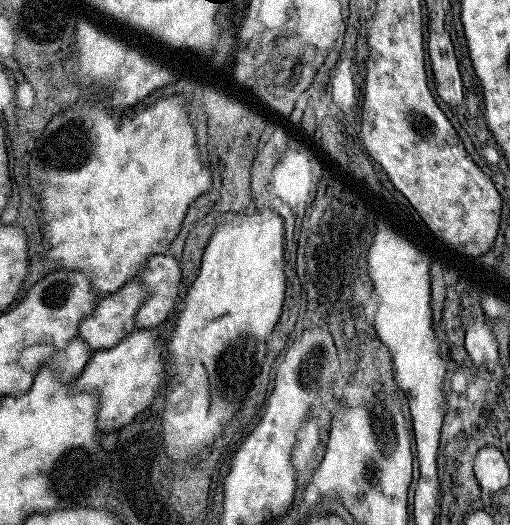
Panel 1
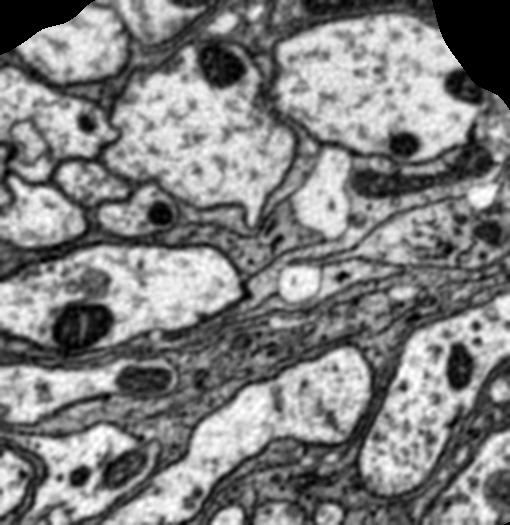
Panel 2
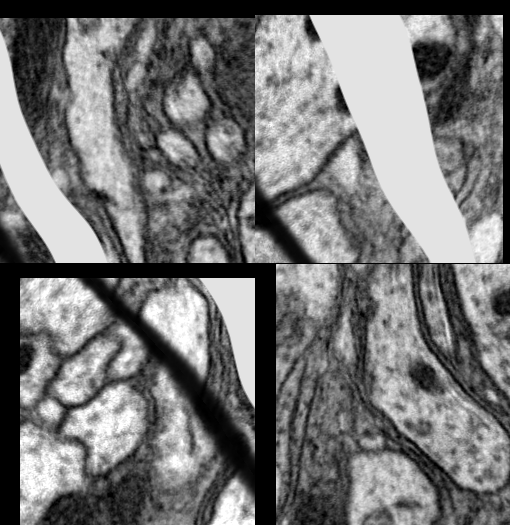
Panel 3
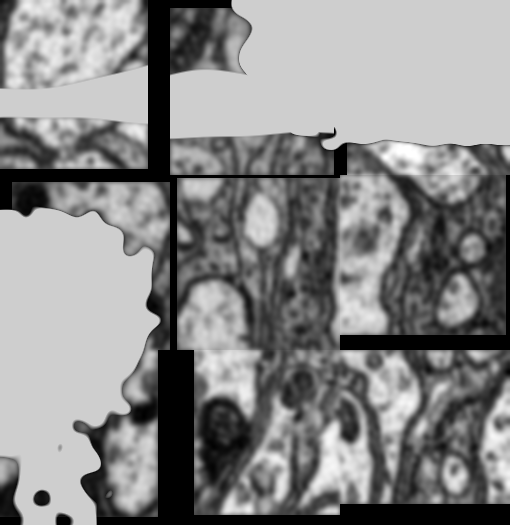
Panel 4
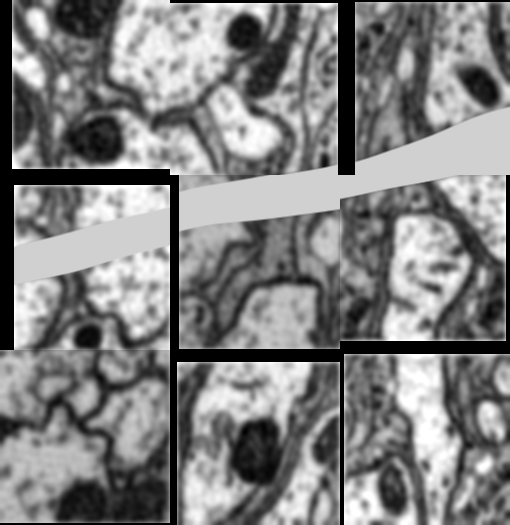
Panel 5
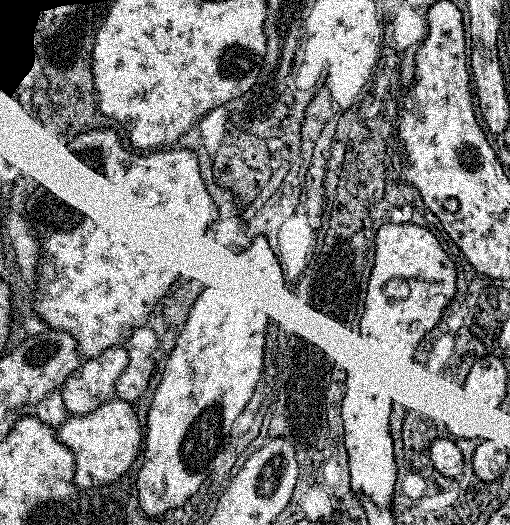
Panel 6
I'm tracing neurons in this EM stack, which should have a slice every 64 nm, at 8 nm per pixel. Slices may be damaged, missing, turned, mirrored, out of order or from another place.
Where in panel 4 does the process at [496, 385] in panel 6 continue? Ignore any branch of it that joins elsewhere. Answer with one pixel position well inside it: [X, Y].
[459, 304]

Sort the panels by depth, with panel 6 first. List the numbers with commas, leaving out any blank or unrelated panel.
6, 3, 1, 5, 2, 4

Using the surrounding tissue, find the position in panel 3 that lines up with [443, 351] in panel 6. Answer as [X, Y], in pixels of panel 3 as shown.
[137, 80]

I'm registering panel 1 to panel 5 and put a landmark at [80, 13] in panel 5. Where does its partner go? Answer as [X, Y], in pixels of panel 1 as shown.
[40, 18]

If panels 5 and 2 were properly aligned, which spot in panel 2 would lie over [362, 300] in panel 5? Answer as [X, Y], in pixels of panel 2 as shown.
[263, 357]

